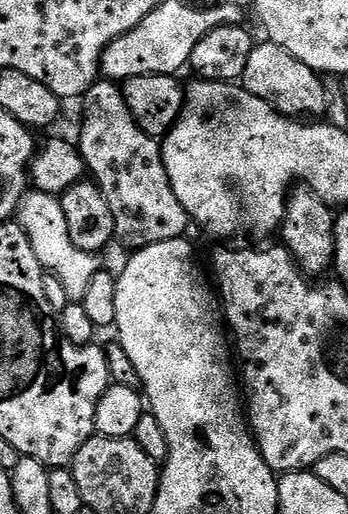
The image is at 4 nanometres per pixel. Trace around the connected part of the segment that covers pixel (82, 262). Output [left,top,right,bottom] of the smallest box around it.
[18,190,102,300]

